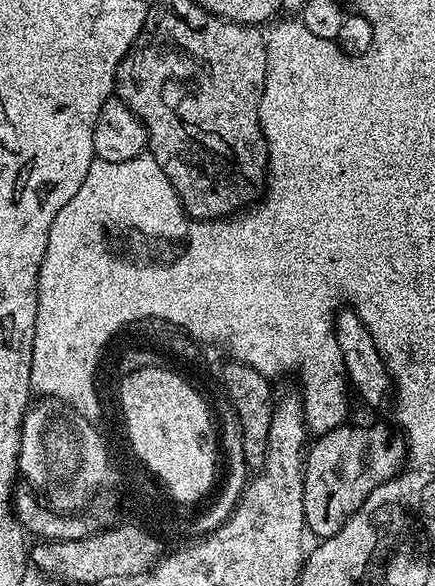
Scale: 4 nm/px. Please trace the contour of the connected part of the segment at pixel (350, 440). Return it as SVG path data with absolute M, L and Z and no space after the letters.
M353 424L339 426L328 434L319 435L316 443L309 445L306 450L304 464L304 524L309 535L317 534L317 539L323 540L334 536L346 524L346 520L361 504L384 482L401 473L408 458L408 448L403 433L397 432L391 425L372 426L368 431L358 430Z

